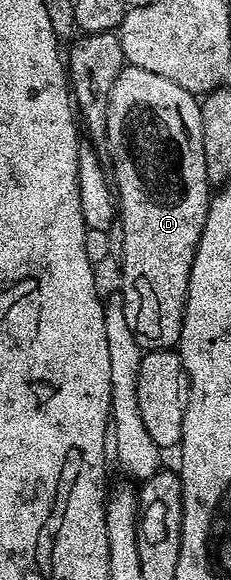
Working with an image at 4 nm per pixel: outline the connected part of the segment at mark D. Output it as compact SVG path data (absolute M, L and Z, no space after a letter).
M126 64L125 68L119 71L119 79L115 79L115 84L111 86L111 99L107 103L107 131L104 144L109 145L109 157L113 160L111 177L115 182L115 197L119 202L119 224L123 227L123 255L119 258L119 265L121 265L119 292L127 311L127 323L131 327L131 335L135 335L135 343L139 343L142 350L145 351L173 349L181 340L181 324L185 318L185 301L189 298L189 272L193 257L199 247L199 239L203 235L203 227L211 200L207 163L203 163L203 127L201 126L201 106L198 98L194 94L188 93L183 87L179 87L179 83L171 83L171 79L163 79L163 75L154 75L152 71L143 71L143 67Z

